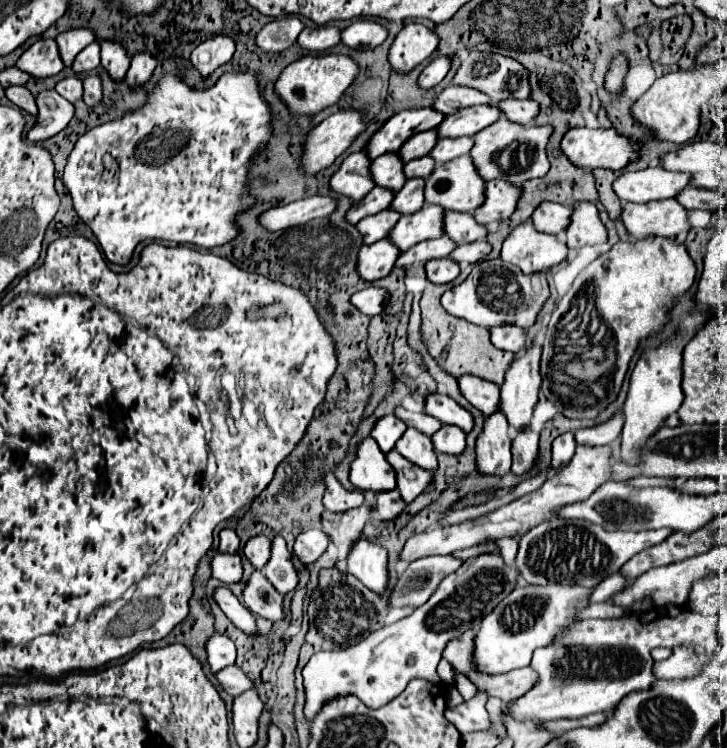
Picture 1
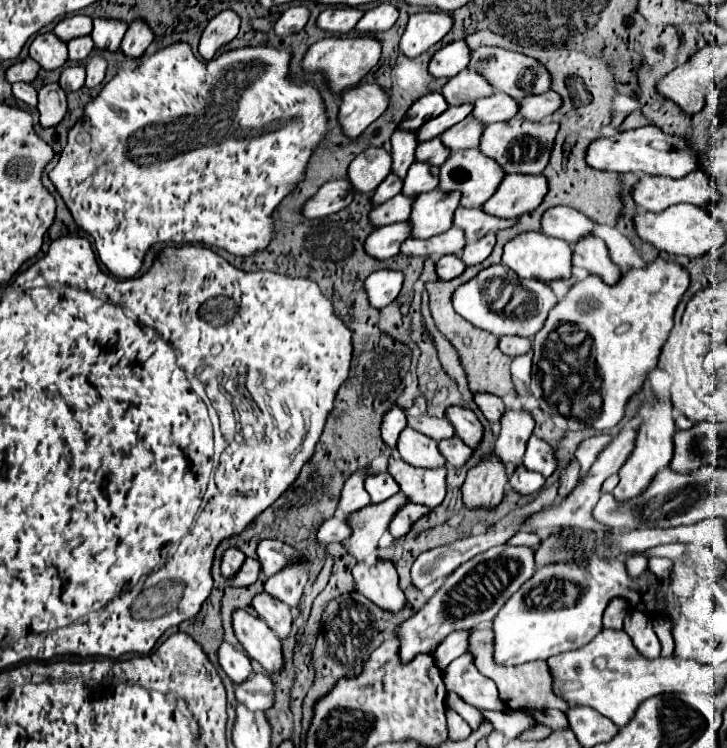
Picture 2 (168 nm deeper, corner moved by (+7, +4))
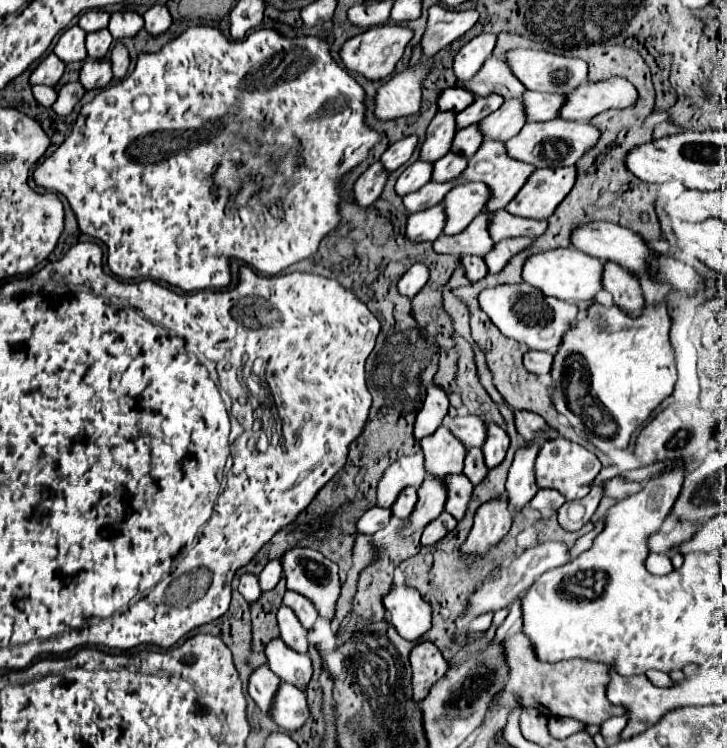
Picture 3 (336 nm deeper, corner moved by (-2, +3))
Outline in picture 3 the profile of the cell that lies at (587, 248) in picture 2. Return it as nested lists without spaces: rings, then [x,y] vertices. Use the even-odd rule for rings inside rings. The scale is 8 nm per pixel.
[[[613,261],[603,263],[603,287],[613,295],[615,305],[625,309],[629,315],[637,315],[645,305],[639,279]]]

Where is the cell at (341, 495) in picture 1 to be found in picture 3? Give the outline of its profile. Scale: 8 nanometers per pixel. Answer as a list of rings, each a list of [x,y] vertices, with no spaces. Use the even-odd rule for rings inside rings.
[[[421,453],[401,457],[395,463],[385,469],[383,477],[379,479],[377,485],[377,505],[379,507],[389,507],[397,499],[397,493],[405,489],[405,485],[415,485],[419,487],[425,479],[425,469],[423,469],[423,457]]]

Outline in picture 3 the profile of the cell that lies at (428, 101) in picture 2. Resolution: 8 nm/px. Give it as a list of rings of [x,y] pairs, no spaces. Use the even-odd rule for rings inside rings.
[[[451,87],[445,89],[437,101],[437,111],[453,111],[459,113],[465,107],[469,107],[473,103],[473,95],[467,93],[467,89],[463,87]]]

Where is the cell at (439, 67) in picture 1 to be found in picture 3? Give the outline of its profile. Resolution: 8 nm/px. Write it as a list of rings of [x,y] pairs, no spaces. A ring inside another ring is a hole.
[[[483,33],[475,39],[471,39],[465,47],[461,47],[461,51],[455,55],[453,61],[453,73],[459,81],[467,83],[485,63],[485,59],[491,55],[495,47],[495,35],[491,33]]]

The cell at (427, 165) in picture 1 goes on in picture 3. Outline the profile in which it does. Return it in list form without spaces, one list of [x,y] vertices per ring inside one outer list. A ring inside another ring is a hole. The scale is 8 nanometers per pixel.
[[[469,125],[469,127],[455,133],[455,137],[451,141],[451,153],[459,153],[469,159],[477,151],[477,147],[481,145],[481,139],[483,137],[477,131],[477,125]]]

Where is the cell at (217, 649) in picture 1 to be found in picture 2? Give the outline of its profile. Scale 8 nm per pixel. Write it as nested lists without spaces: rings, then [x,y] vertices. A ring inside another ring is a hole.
[[[224,642],[218,648],[218,658],[220,658],[220,666],[222,670],[228,674],[228,678],[234,684],[242,684],[244,680],[248,680],[248,676],[254,674],[250,658],[244,652],[238,652],[234,646],[230,646],[228,642]]]

